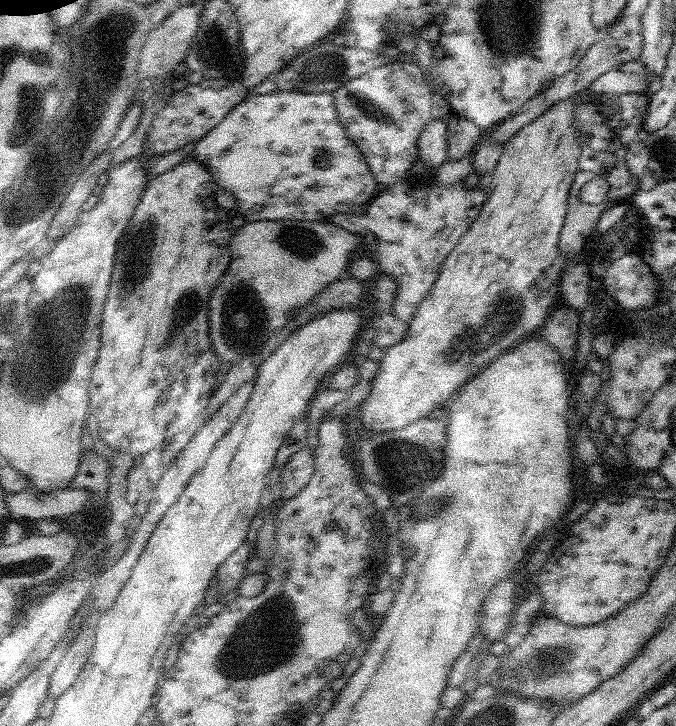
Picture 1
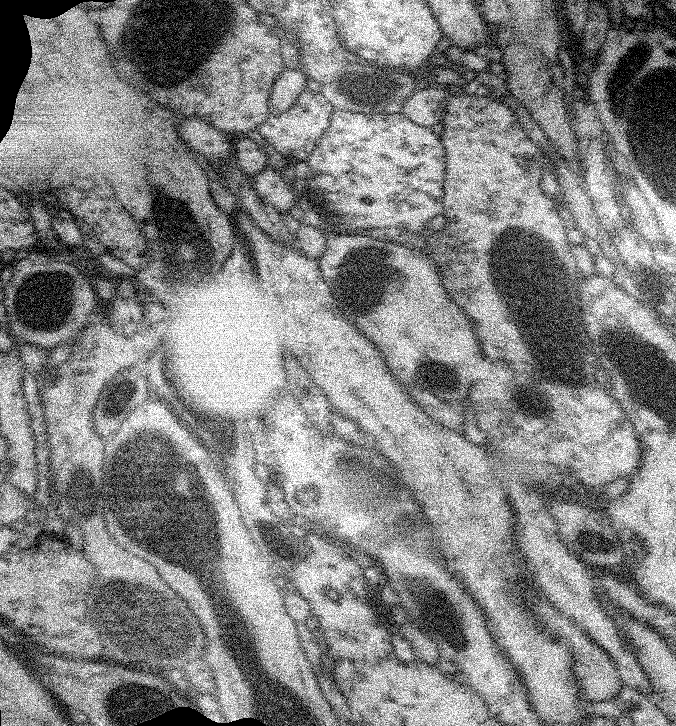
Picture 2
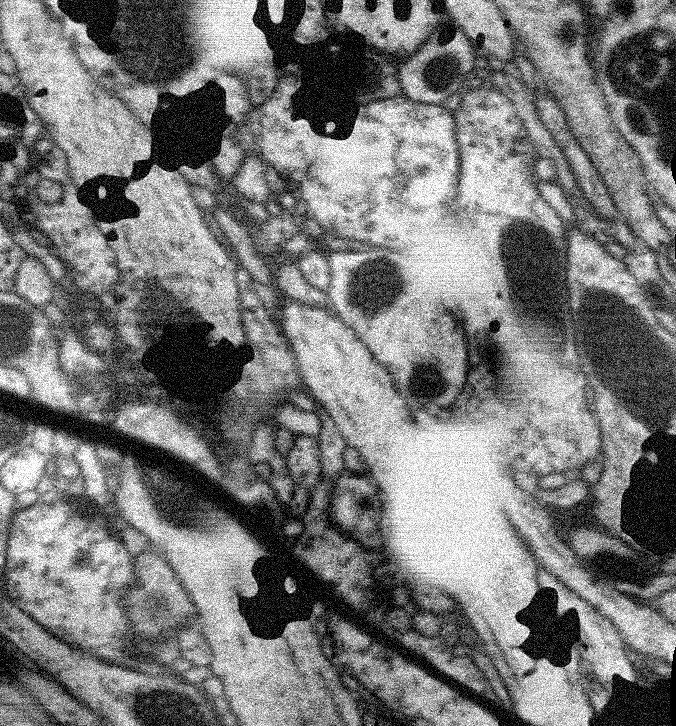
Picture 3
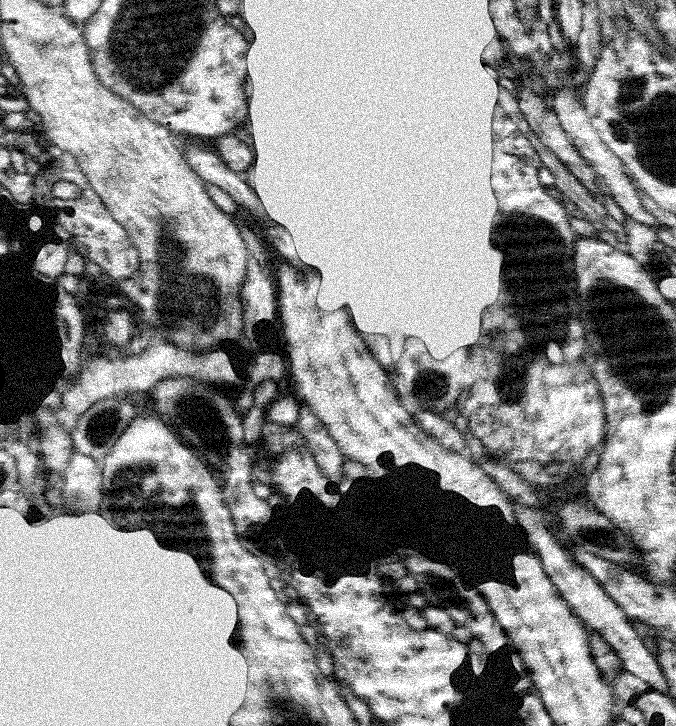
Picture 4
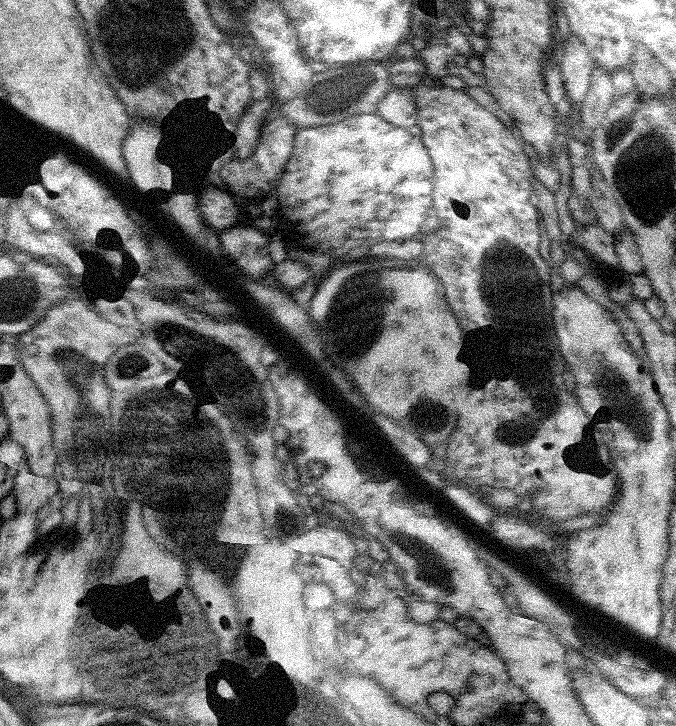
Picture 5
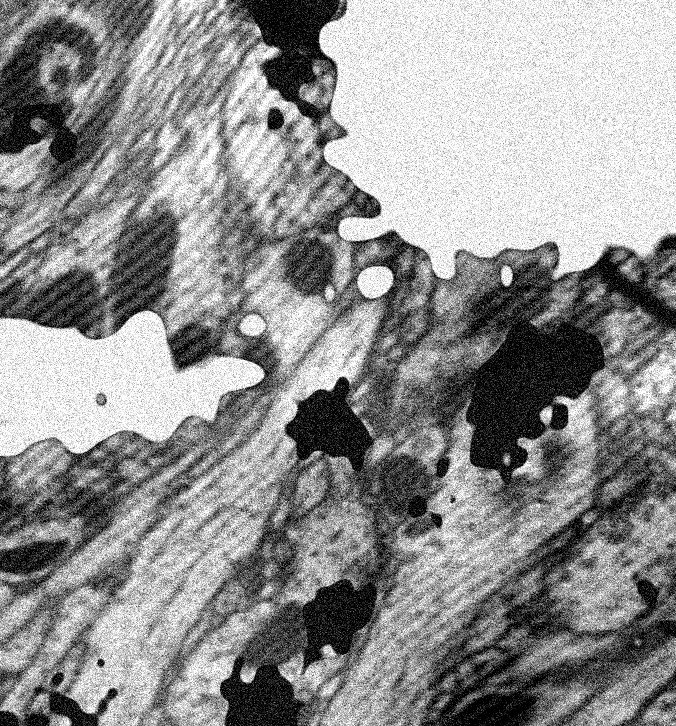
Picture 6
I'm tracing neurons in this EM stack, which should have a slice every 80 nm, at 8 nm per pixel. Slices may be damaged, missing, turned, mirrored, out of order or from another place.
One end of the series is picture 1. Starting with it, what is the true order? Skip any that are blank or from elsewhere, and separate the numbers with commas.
1, 6, 3, 4, 2, 5

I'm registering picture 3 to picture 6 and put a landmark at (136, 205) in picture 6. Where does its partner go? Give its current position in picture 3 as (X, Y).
(549, 217)

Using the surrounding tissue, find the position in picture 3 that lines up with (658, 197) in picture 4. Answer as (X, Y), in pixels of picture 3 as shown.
(660, 198)

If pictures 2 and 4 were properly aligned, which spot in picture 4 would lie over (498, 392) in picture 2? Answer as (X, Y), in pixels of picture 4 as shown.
(486, 395)

